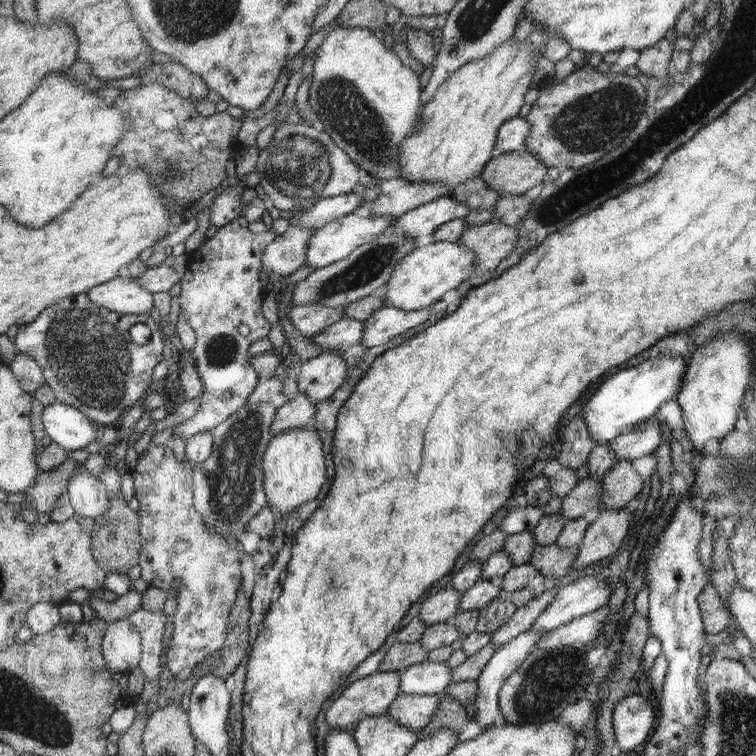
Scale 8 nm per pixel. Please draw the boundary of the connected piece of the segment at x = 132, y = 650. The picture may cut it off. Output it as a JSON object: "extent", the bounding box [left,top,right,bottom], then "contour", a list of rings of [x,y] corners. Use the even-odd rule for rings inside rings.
{"extent":[102,619,142,673],"contour":[[[127,619],[107,623],[102,652],[112,673],[130,672],[139,666],[142,656],[142,638]]]}

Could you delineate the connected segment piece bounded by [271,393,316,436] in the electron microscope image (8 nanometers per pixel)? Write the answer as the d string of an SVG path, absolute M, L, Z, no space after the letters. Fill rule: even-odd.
M299 394L294 400L288 400L275 412L271 422L271 435L276 436L292 428L304 429L316 412L316 401L310 401L304 394Z

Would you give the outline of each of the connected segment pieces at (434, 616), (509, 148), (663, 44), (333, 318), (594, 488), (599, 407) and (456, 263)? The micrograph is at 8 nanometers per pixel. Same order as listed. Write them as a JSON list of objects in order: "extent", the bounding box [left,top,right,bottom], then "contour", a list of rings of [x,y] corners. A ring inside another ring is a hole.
[{"extent":[417,587,462,626],"contour":[[[449,587],[426,597],[422,601],[422,608],[420,608],[420,614],[417,618],[428,626],[449,622],[460,610],[462,595],[462,593]]]},{"extent":[495,117,531,154],"contour":[[[516,117],[508,120],[499,129],[498,142],[495,144],[497,154],[526,152],[527,138],[531,135],[531,125],[526,118]]]},{"extent":[635,39,673,79],"contour":[[[667,39],[659,40],[654,46],[639,51],[635,67],[642,74],[665,79],[670,76],[669,62],[673,49],[673,44]]]},{"extent":[288,304,343,337],"contour":[[[301,304],[288,309],[290,322],[306,337],[313,337],[343,318],[343,306],[330,308],[323,304]]]},{"extent":[561,476,601,520],"contour":[[[596,476],[580,479],[571,492],[562,499],[561,515],[567,520],[583,517],[591,508],[601,509],[601,480]]]},{"extent":[583,356,689,444],"contour":[[[662,356],[656,360],[646,360],[634,368],[620,370],[588,397],[584,404],[583,419],[595,444],[609,442],[632,431],[636,424],[654,418],[659,408],[671,399],[677,399],[677,387],[681,385],[689,358]]]},{"extent":[383,242,475,312],"contour":[[[434,242],[416,248],[405,256],[400,265],[396,265],[388,283],[383,284],[385,304],[406,312],[432,307],[445,292],[454,290],[462,281],[473,278],[475,266],[474,253],[454,242]]]}]

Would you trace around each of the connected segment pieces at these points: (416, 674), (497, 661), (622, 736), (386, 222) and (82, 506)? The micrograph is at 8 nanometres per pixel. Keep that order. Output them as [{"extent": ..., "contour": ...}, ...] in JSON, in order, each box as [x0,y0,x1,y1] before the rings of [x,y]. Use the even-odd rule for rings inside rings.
[{"extent":[400,662,452,696],"contour":[[[422,662],[400,673],[401,694],[432,696],[446,690],[452,683],[452,669],[448,662]]]},{"extent":[474,631,546,731],"contour":[[[527,631],[494,652],[478,680],[478,694],[474,704],[474,717],[482,731],[486,731],[498,714],[498,692],[507,679],[527,660],[536,642],[546,633]]]},{"extent":[612,693,654,753],"contour":[[[638,693],[617,702],[612,717],[616,751],[626,753],[642,744],[654,726],[654,716],[650,702]]]},{"extent":[306,211,393,269],"contour":[[[357,211],[346,216],[326,223],[319,227],[308,239],[308,252],[306,252],[306,265],[319,269],[330,264],[335,264],[340,260],[347,259],[360,246],[368,244],[376,236],[382,235],[384,231],[390,228],[393,223],[392,216],[376,216],[369,213]]]},{"extent":[67,468,113,519],"contour":[[[86,468],[75,470],[75,475],[70,477],[67,484],[67,493],[71,505],[80,516],[96,519],[109,509],[109,500],[113,498],[111,492],[104,486],[104,483],[92,475]]]}]

